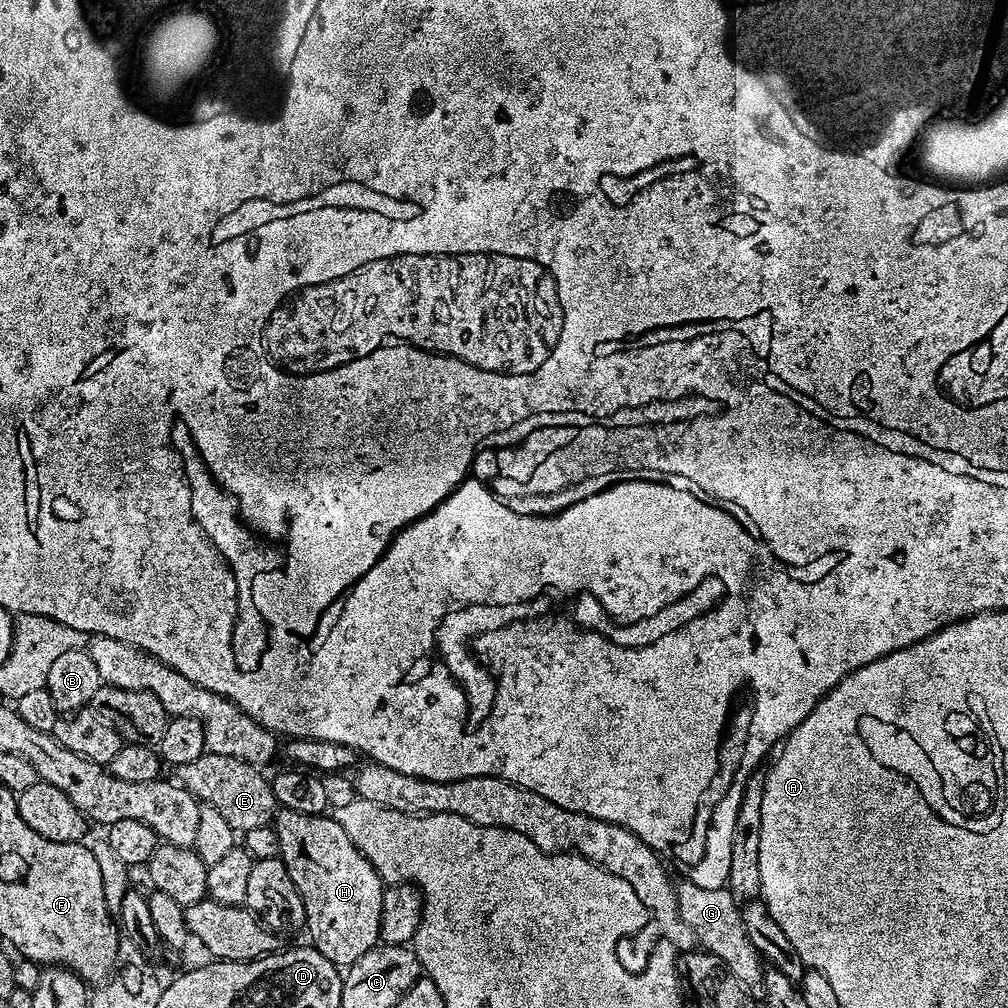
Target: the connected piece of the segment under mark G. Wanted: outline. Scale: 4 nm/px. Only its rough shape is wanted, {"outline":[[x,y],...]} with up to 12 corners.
{"outline":[[681,879],[681,918],[703,951],[756,990],[765,961],[727,887]]}

